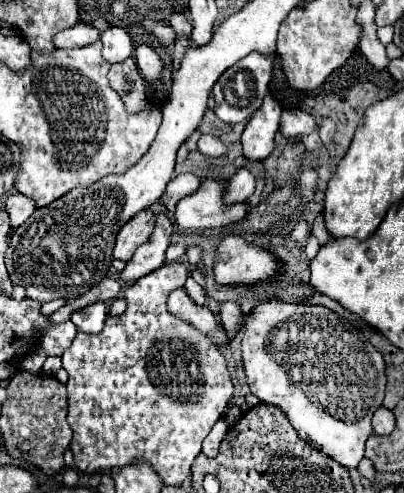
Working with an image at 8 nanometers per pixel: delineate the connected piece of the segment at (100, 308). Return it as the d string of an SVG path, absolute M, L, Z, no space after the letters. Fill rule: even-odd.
M105 303L89 305L87 309L81 309L81 311L77 311L77 313L71 315L71 321L83 333L101 333L103 327L105 327L105 319L107 319Z

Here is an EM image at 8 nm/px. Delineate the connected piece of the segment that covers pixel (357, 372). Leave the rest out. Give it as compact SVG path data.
M269 301L269 303L263 303L259 305L257 309L253 309L245 321L243 321L243 341L241 341L241 353L243 353L243 369L245 369L245 377L247 377L247 383L249 383L249 389L251 393L261 401L261 403L267 403L267 405L273 405L273 407L279 407L287 421L295 427L295 431L299 433L299 437L309 443L313 449L317 451L323 451L325 455L329 455L331 459L335 459L337 463L341 463L343 467L357 467L359 461L363 459L363 453L365 453L365 441L367 437L371 435L371 417L373 417L373 411L381 407L381 401L383 401L383 395L385 395L385 361L383 357L379 355L379 351L367 341L367 337L363 335L363 331L355 325L351 325L347 319L339 317L335 311L323 307L323 305L307 305L307 303L283 303L283 301Z

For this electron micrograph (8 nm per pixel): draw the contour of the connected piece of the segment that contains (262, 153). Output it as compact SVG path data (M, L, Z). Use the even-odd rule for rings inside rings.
M273 97L263 99L263 105L249 119L241 135L245 157L255 161L265 159L275 147L279 125L281 125L281 105Z

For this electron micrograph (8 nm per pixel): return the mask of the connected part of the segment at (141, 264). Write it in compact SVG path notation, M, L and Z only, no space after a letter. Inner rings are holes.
M157 213L153 233L147 243L143 243L131 261L127 261L127 267L121 271L121 281L127 285L135 283L137 279L145 277L147 273L159 269L165 263L165 251L169 247L169 237L173 235L173 223L169 221L167 213Z

